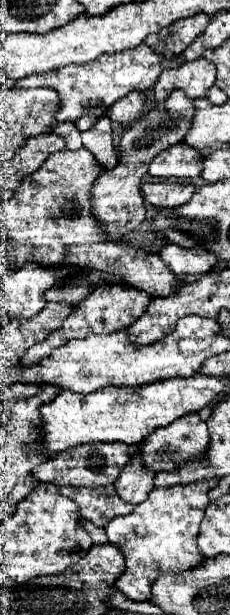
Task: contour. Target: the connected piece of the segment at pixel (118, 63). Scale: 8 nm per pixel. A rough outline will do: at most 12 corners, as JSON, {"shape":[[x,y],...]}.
{"shape":[[142,42],[20,80],[58,90],[60,122],[152,90],[170,60]]}

